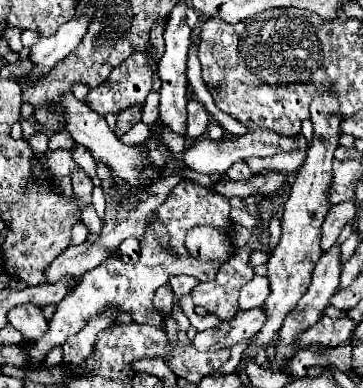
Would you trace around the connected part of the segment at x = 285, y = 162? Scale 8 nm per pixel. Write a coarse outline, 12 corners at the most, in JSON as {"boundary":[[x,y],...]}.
{"boundary":[[306,152],[255,157],[249,165],[254,174],[272,170],[290,174],[301,167]]}

